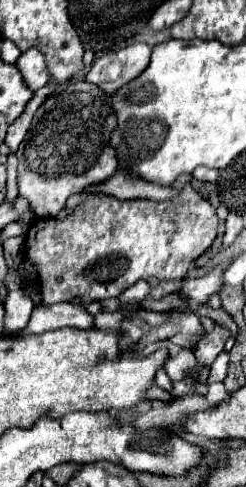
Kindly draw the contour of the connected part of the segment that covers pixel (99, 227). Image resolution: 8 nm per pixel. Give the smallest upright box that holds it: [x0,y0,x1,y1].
[25,187,217,307]

